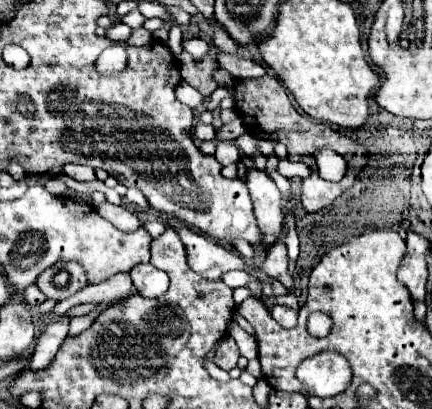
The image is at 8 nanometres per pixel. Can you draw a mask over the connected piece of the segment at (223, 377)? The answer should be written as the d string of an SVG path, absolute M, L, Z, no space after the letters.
M204 358L204 368L208 370L208 374L210 374L214 380L220 380L220 382L228 382L228 380L230 380L228 372L222 370L222 368L218 368L210 358Z

